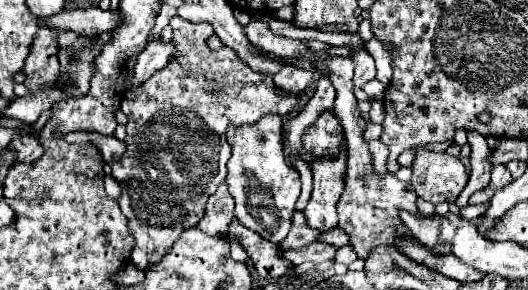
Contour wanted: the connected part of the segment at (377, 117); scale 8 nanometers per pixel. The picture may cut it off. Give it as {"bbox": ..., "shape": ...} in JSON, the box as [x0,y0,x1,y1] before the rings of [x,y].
{"bbox":[369,101,385,124],"shape":[[[375,101],[371,104],[371,109],[369,111],[369,118],[370,123],[382,124],[385,118],[385,111],[382,102]]]}

